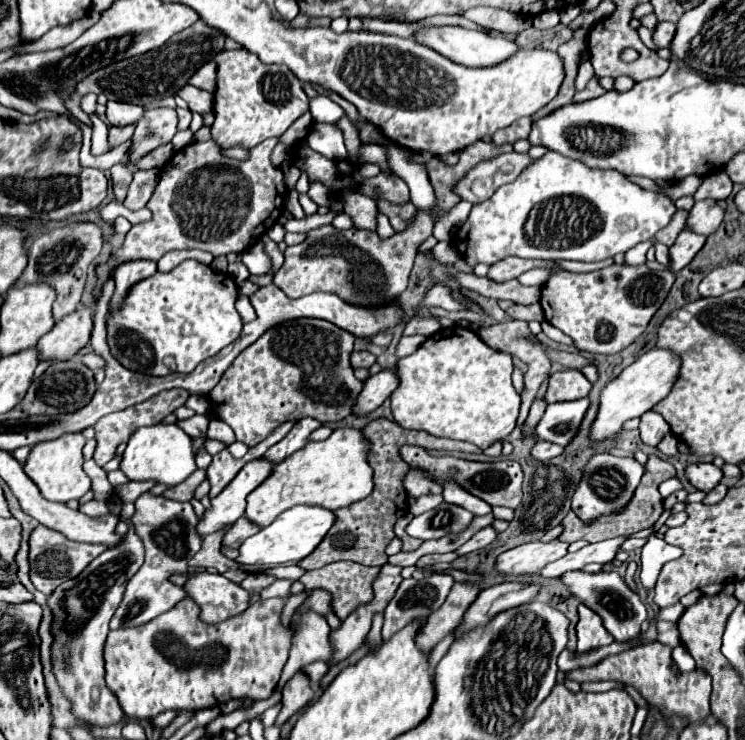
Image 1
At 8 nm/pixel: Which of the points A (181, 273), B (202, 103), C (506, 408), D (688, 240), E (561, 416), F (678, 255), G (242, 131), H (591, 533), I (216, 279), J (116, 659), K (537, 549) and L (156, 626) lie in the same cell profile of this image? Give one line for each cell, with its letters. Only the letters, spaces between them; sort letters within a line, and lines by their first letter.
A I
B
C
D F
E
G
H
J L
K

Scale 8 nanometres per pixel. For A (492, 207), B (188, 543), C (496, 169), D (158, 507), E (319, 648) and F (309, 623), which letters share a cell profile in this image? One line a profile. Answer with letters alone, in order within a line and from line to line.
A
B D
C
E F

